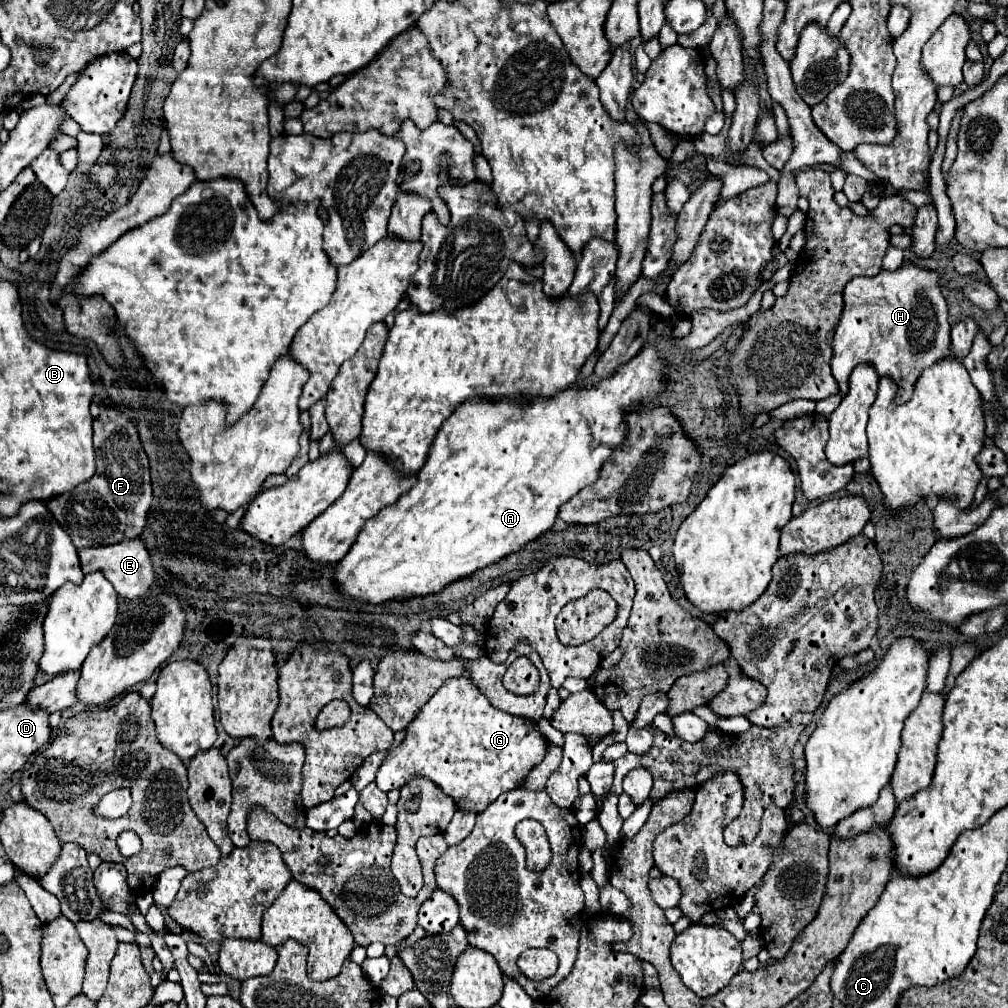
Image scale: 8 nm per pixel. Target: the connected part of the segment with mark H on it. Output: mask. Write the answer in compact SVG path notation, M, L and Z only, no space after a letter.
M903 263L895 271L883 269L875 277L855 277L845 287L845 307L843 317L837 325L835 337L833 337L833 361L831 371L839 383L841 395L847 391L847 381L859 363L871 363L877 373L889 375L897 381L899 393L897 403L905 403L913 395L913 385L921 371L939 359L947 357L951 353L951 339L949 339L949 321L947 321L947 303L941 293L941 275L937 271L931 271L927 267L919 267L917 263Z

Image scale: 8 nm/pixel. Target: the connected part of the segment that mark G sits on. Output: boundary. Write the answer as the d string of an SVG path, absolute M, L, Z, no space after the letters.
M465 669L463 675L445 681L443 687L423 705L417 719L407 727L405 741L395 751L389 751L387 759L379 767L375 783L381 791L387 793L393 789L399 790L413 775L419 773L443 787L443 791L455 799L459 809L471 809L481 813L501 793L505 793L507 789L515 789L521 779L543 759L545 749L547 739L533 729L533 723L523 717L515 717L503 713L501 709L495 709L487 701L485 693L473 683L471 671Z

